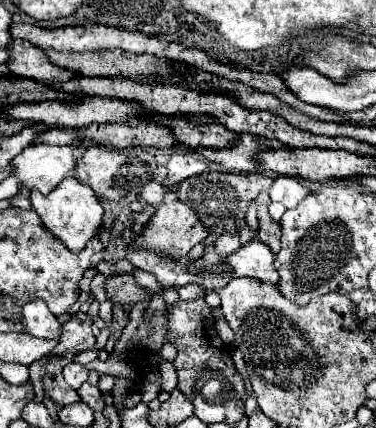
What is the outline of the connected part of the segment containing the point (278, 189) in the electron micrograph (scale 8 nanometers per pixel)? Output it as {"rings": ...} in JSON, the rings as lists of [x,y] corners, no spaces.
{"rings":[[[279,176],[279,178],[275,178],[273,186],[269,188],[269,196],[271,196],[271,200],[283,204],[285,208],[293,208],[293,206],[297,206],[307,194],[309,194],[309,190],[307,190],[305,186],[301,186],[295,178],[287,178],[287,176]]]}

